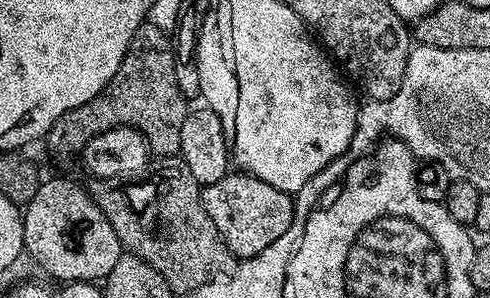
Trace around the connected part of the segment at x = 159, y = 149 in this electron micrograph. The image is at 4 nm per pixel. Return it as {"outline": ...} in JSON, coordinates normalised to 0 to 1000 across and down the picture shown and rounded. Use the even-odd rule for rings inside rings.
{"outline":[[[294,74],[278,101],[237,248],[212,289],[204,315],[196,315],[180,342],[139,369],[104,423],[98,473],[118,510],[157,513],[171,493],[176,460],[190,443],[229,436],[241,419],[241,403],[255,399],[267,433],[280,433],[298,460],[304,503],[316,527],[361,527],[367,513],[367,423],[376,423],[376,396],[384,372],[384,329],[367,302],[359,275],[359,148],[347,138],[349,124],[320,94],[316,81]]]}

